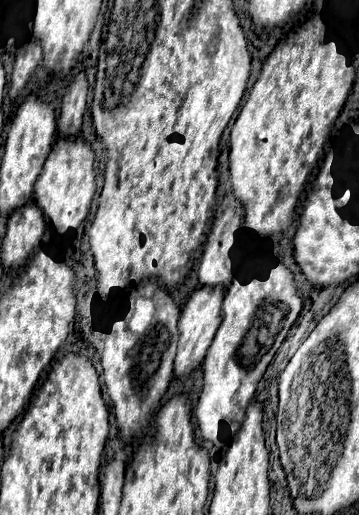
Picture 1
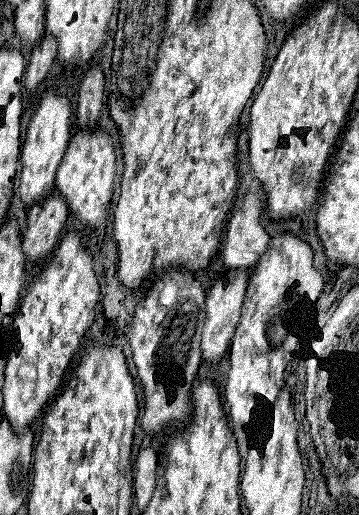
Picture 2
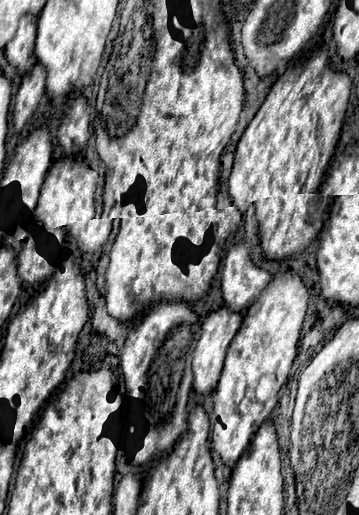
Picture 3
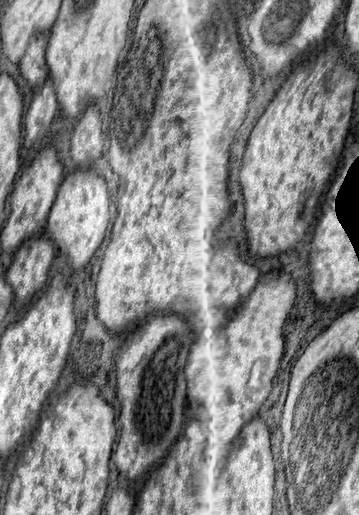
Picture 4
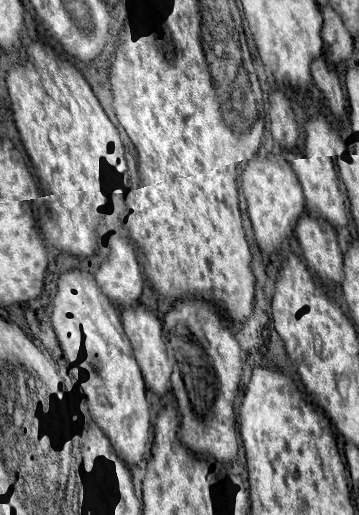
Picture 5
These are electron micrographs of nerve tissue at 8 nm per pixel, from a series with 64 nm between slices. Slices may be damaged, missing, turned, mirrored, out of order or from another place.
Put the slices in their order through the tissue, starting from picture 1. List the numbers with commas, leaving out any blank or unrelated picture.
1, 2, 5, 3, 4

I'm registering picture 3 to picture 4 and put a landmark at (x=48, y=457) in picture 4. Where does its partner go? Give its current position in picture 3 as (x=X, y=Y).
(x=57, y=447)

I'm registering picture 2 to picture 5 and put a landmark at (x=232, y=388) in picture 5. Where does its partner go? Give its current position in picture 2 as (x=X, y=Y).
(x=143, y=366)

